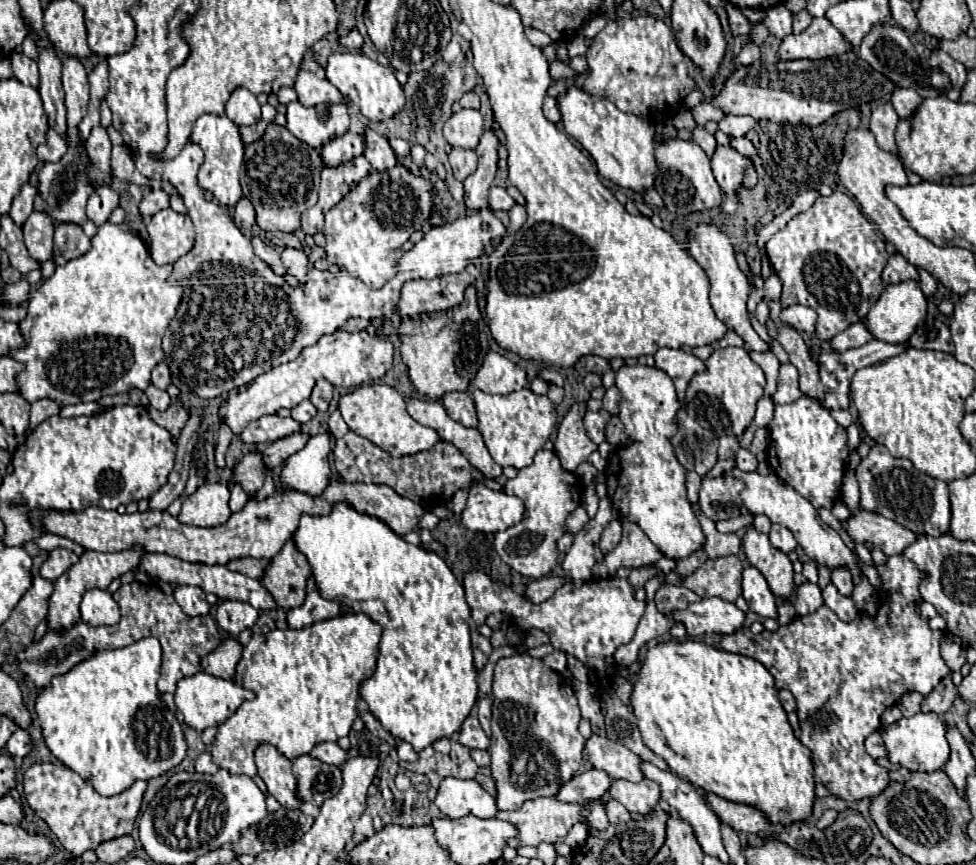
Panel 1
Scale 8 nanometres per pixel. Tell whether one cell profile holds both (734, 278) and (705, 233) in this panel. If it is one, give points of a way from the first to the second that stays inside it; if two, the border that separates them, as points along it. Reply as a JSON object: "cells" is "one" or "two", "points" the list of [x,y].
{"cells":"one","points":[[721,254]]}

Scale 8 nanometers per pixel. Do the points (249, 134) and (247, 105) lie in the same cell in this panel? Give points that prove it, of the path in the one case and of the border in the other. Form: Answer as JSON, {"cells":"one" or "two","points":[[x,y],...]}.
{"cells":"two","points":[[239,127],[242,127],[243,125],[251,126],[252,124],[256,124],[256,122],[259,122],[261,119]]}

